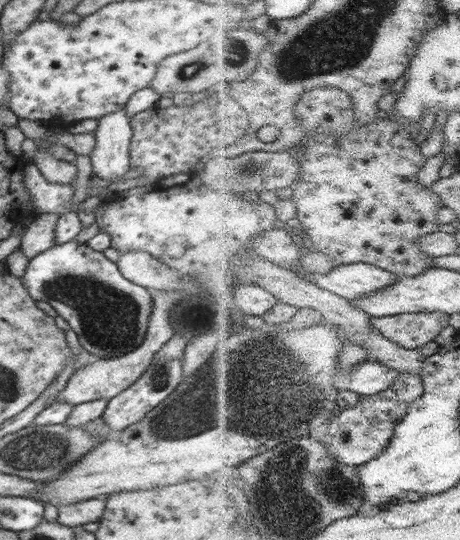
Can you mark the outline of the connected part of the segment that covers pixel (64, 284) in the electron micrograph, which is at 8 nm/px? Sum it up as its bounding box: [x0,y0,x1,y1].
[20,240,153,359]

